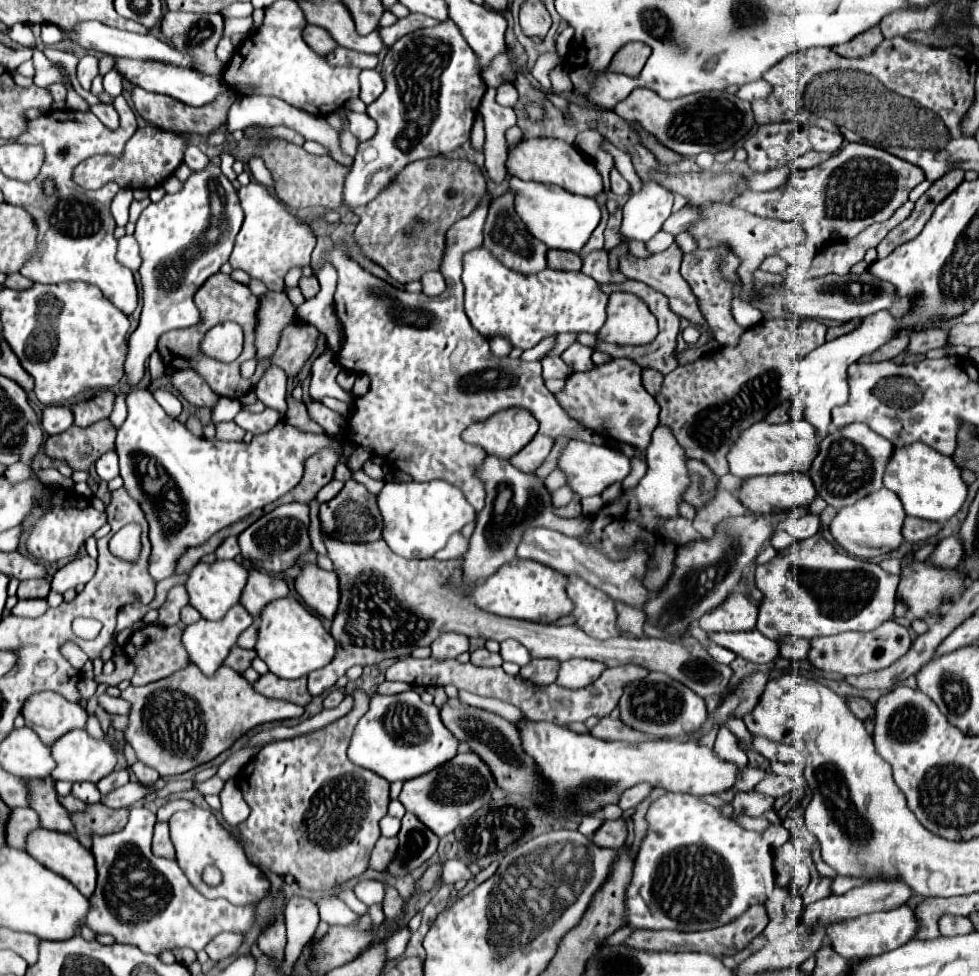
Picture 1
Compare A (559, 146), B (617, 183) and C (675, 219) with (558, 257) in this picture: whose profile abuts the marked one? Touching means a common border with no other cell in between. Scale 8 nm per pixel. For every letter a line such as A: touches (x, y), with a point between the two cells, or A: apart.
A: apart
B: apart
C: apart

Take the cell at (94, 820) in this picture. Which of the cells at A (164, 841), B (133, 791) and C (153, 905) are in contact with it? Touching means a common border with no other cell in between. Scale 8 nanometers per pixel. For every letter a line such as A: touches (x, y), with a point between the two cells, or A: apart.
A: apart
B: touches (113, 807)
C: touches (108, 833)

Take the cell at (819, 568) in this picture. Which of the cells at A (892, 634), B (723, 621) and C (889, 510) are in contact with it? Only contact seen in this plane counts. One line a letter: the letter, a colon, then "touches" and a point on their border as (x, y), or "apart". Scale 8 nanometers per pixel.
A: touches (851, 630)
B: touches (757, 616)
C: touches (854, 555)

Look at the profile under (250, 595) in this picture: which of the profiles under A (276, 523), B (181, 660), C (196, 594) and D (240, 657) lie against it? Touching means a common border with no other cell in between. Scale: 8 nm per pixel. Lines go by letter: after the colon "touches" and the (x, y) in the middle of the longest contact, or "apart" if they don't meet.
A: touches (268, 572)
B: apart
C: touches (244, 586)
D: apart

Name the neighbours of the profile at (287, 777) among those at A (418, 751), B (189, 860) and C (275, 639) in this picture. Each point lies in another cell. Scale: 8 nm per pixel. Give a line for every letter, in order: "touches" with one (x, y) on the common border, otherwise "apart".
A: touches (350, 742)
B: touches (246, 852)
C: apart

